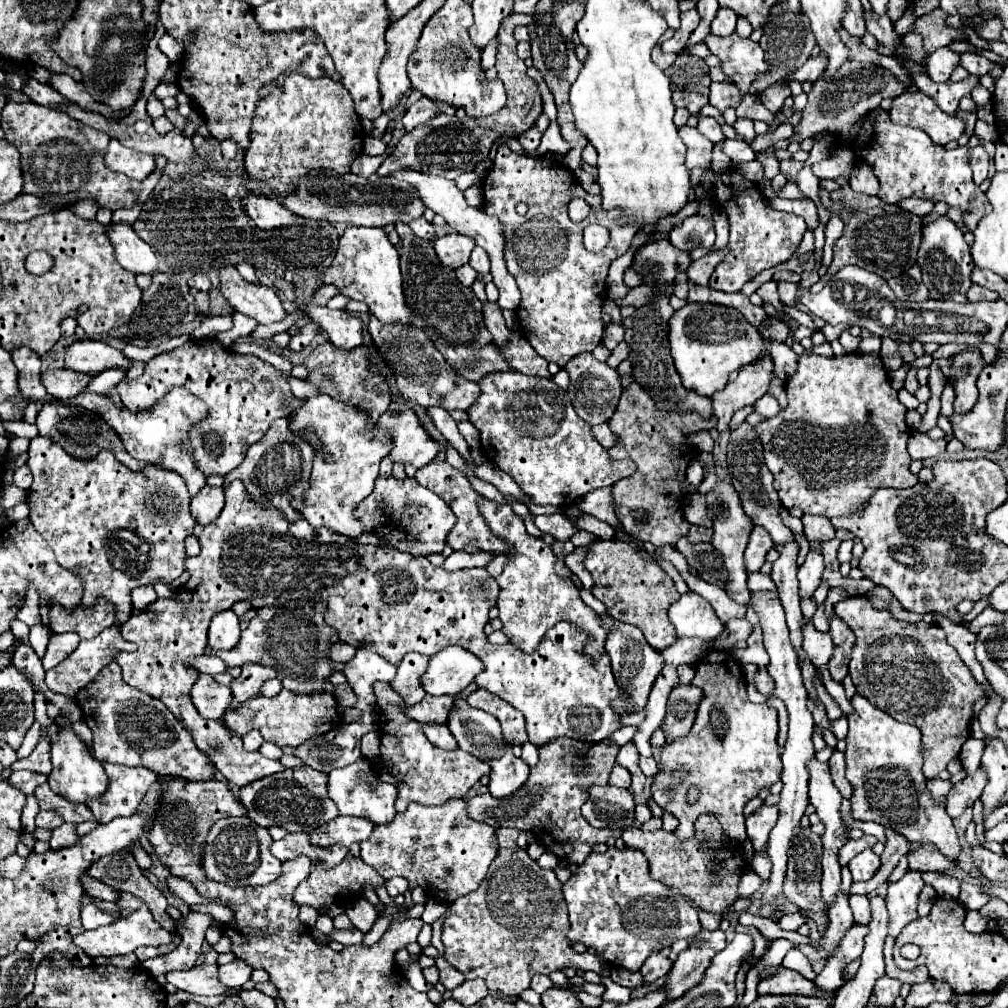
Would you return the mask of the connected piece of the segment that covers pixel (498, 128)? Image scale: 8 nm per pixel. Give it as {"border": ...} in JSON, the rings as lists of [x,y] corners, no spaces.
{"border":[[[512,13],[502,21],[502,27],[498,31],[496,69],[498,69],[500,81],[504,81],[508,89],[508,103],[502,107],[502,111],[488,117],[480,117],[480,119],[474,119],[470,115],[462,119],[458,119],[456,115],[446,115],[446,113],[434,115],[426,123],[408,131],[398,141],[394,153],[380,165],[378,175],[388,175],[390,171],[396,171],[398,167],[414,167],[416,171],[430,171],[434,175],[456,179],[462,173],[474,171],[474,167],[488,157],[496,137],[502,137],[504,133],[520,137],[524,131],[534,127],[536,119],[542,115],[542,101],[540,101],[536,81],[526,75],[526,65],[516,55],[516,39],[514,39],[514,27],[528,25],[530,19],[532,19],[530,15]]]}

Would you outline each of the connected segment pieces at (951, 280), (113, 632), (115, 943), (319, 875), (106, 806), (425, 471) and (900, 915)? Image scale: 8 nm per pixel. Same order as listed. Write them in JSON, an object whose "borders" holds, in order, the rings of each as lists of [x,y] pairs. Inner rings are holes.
{"borders":[[[[940,215],[934,221],[924,223],[922,243],[918,249],[916,263],[922,269],[922,281],[926,283],[930,297],[950,299],[950,301],[958,301],[958,303],[966,301],[966,291],[972,285],[970,273],[974,269],[974,263],[970,257],[970,245],[964,241],[962,229],[948,215]]],[[[108,627],[104,629],[100,635],[96,635],[94,639],[86,639],[86,641],[80,641],[80,645],[76,647],[74,653],[70,653],[60,665],[56,665],[54,669],[46,671],[46,685],[50,691],[54,693],[62,693],[62,695],[70,695],[74,697],[82,687],[86,687],[88,683],[92,683],[96,679],[96,675],[112,661],[112,657],[118,653],[118,651],[132,651],[134,649],[134,643],[128,643],[122,639],[120,635],[120,629],[116,627]]],[[[142,903],[134,913],[130,913],[128,917],[120,917],[118,921],[110,923],[110,925],[104,925],[104,927],[98,927],[98,929],[92,929],[92,931],[84,931],[80,935],[74,937],[74,945],[80,947],[88,957],[112,957],[112,955],[124,955],[124,953],[132,953],[136,947],[140,945],[154,945],[154,947],[160,947],[160,945],[166,945],[170,943],[172,935],[158,927],[158,923],[152,919],[152,913],[148,909],[146,903]]],[[[348,853],[348,857],[342,863],[338,863],[330,871],[328,869],[322,869],[322,863],[320,861],[314,867],[316,869],[312,869],[310,877],[294,891],[294,903],[296,905],[310,905],[310,907],[314,907],[318,911],[324,909],[324,907],[328,907],[328,905],[342,905],[342,903],[346,903],[344,899],[350,897],[352,891],[354,891],[354,897],[360,897],[362,891],[364,891],[364,887],[378,889],[386,881],[382,875],[378,875],[378,871],[374,871],[374,867],[366,865],[362,859],[356,859],[350,853]]],[[[104,763],[104,771],[110,779],[106,795],[98,803],[90,803],[90,811],[96,819],[114,819],[118,815],[134,815],[146,791],[156,783],[154,775],[146,767],[126,767],[116,763]]],[[[434,461],[434,463],[428,463],[426,467],[422,467],[422,469],[416,471],[416,481],[420,485],[432,489],[454,511],[456,525],[454,525],[454,529],[450,531],[450,535],[446,539],[446,543],[454,551],[464,551],[464,547],[476,547],[480,551],[488,551],[488,553],[494,553],[494,555],[510,551],[510,545],[504,543],[500,537],[496,537],[492,533],[492,529],[488,527],[488,523],[484,521],[484,517],[482,517],[482,513],[478,509],[478,501],[482,499],[482,495],[478,491],[474,491],[474,487],[470,485],[470,479],[462,471],[454,469],[446,461]]],[[[908,871],[900,881],[888,883],[886,903],[888,903],[888,935],[898,937],[902,927],[914,921],[918,895],[926,883],[920,877],[920,871]]]]}

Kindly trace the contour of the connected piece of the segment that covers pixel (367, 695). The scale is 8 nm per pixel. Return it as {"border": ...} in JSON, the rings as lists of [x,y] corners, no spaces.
{"border":[[[358,649],[352,661],[344,665],[342,673],[346,675],[354,693],[358,695],[356,707],[360,711],[368,711],[368,709],[372,711],[374,709],[374,683],[376,681],[390,683],[396,675],[396,667],[376,653]]]}

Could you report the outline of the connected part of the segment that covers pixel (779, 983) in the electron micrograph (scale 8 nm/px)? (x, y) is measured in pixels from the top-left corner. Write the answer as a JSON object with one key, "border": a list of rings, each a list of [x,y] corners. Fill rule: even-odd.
{"border":[[[778,967],[778,973],[764,977],[758,981],[758,997],[762,995],[814,995],[814,997],[834,997],[832,993],[824,993],[814,987],[812,981],[804,979],[800,973],[790,971],[786,967]]]}

